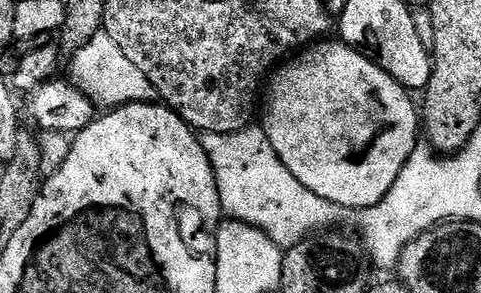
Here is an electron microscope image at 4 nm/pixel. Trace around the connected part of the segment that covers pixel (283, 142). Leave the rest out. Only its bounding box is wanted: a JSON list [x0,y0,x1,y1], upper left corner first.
[260,39,420,209]

